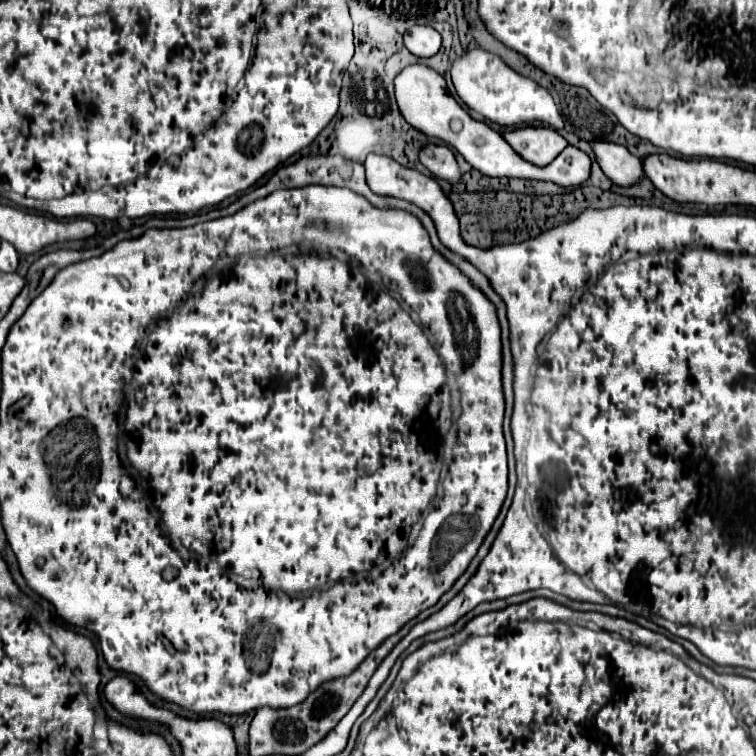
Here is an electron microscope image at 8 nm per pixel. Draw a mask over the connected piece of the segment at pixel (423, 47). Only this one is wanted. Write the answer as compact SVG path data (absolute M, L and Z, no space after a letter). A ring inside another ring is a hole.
M412 26L404 34L404 46L418 58L430 58L440 50L440 34L432 26Z

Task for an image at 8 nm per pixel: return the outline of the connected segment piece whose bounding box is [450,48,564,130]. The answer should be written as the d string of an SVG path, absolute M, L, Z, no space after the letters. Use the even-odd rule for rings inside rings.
M474 48L474 50L464 52L460 58L454 60L450 74L452 74L452 82L454 82L454 88L460 96L460 100L468 108L476 110L480 116L484 116L500 126L530 124L530 122L538 120L538 122L548 124L554 130L564 128L564 118L558 112L548 90L544 90L542 86L536 86L536 82L532 82L530 78L512 70L500 56L496 56L488 50Z

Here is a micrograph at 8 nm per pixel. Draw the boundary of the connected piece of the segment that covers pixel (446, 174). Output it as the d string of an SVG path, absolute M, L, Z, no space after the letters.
M426 144L420 150L420 162L438 178L444 178L448 182L458 182L458 178L460 178L456 158L448 146Z

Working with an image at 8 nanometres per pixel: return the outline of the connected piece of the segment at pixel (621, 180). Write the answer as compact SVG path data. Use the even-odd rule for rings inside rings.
M594 140L592 150L596 154L596 162L614 184L632 186L644 176L642 160L632 156L624 146L606 140Z

